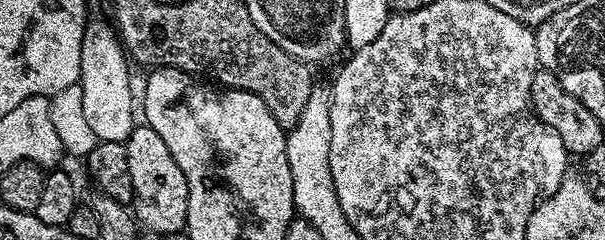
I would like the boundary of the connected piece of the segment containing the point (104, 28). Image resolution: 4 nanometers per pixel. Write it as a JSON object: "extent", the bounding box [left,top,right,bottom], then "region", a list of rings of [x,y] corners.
{"extent":[79,21,136,143],"region":[[[91,21],[82,44],[79,84],[86,123],[99,141],[125,143],[136,125],[134,90],[127,53],[115,29],[108,23]]]}

